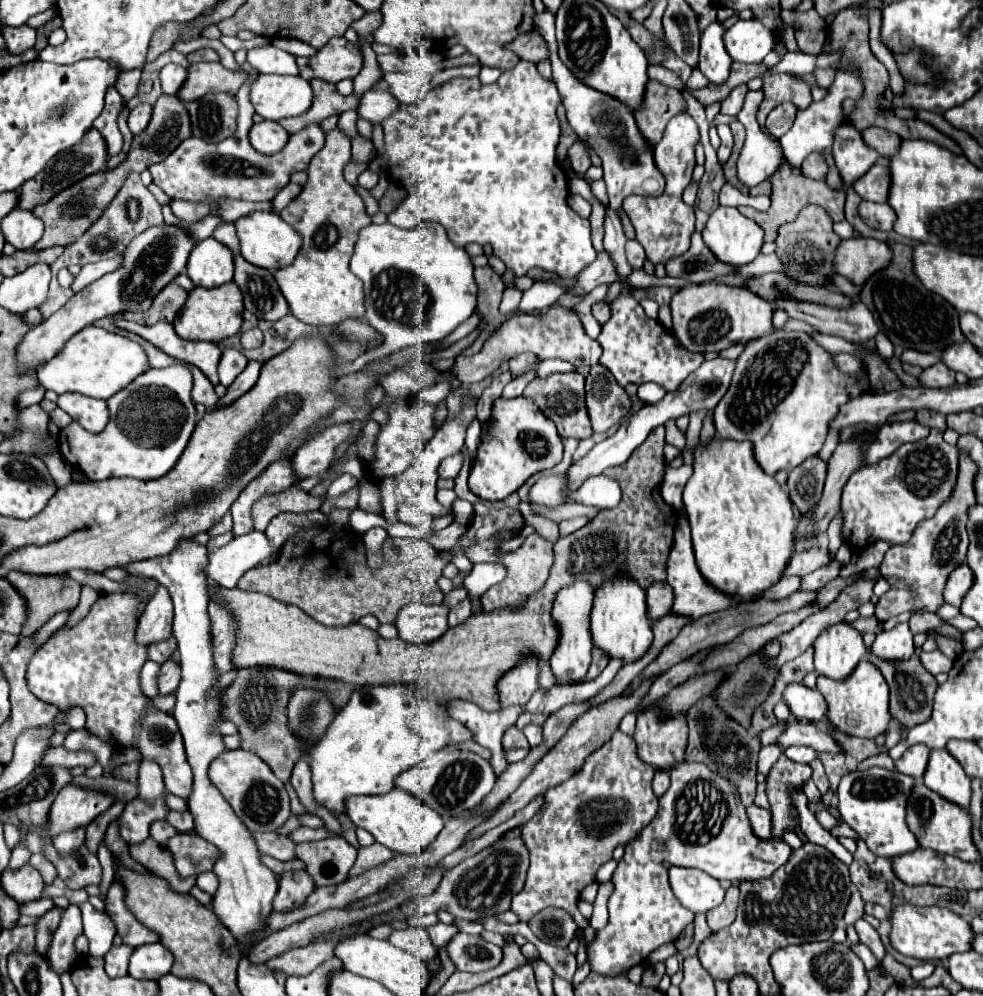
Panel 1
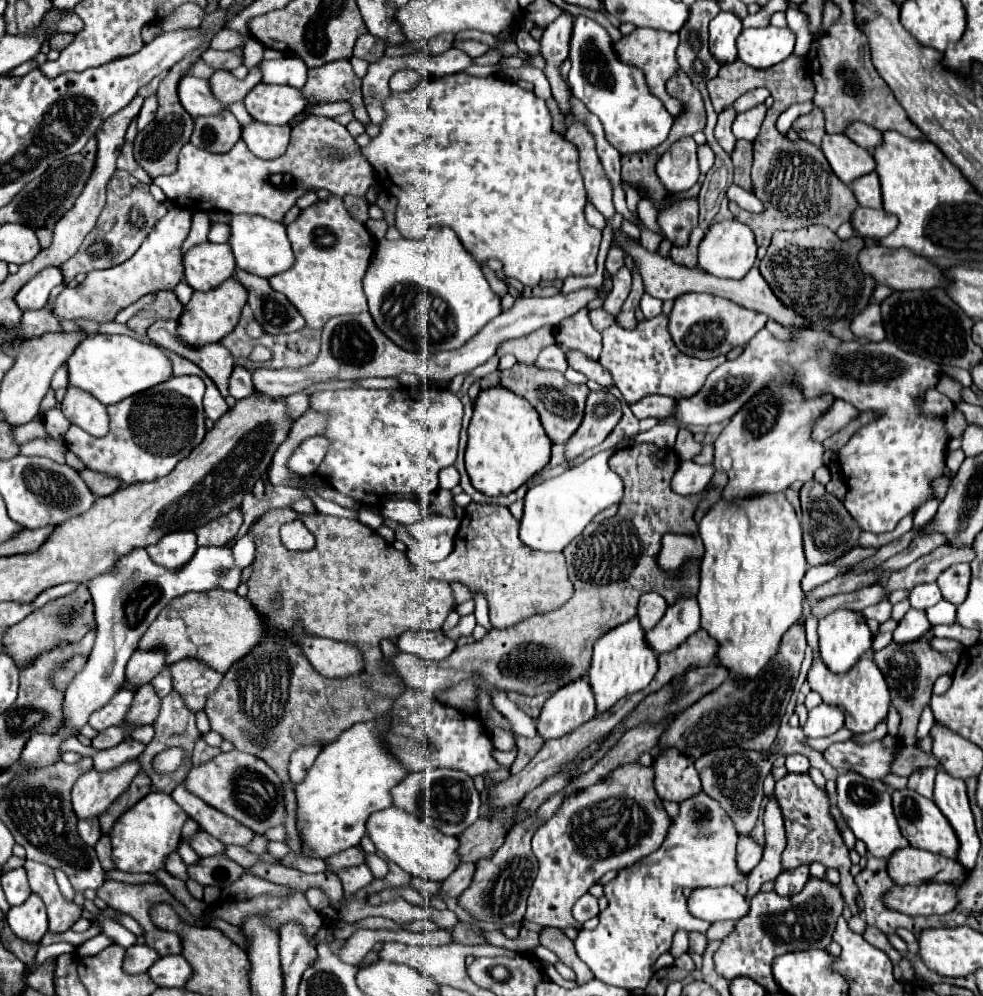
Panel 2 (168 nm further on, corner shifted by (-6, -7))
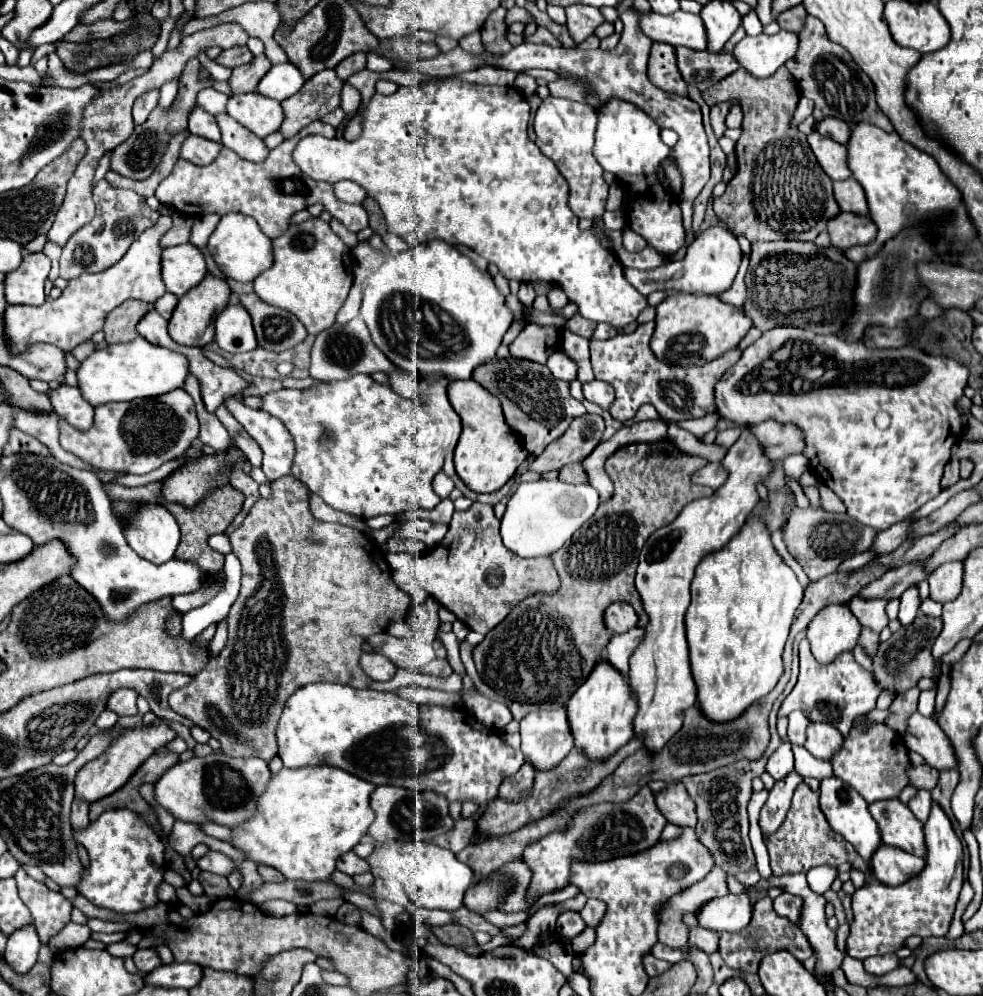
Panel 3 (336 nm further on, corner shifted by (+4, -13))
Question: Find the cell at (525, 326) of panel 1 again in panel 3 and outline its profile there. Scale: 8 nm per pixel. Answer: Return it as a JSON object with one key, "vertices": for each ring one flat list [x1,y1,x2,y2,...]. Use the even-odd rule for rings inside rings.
{"vertices":[[604,380,586,382,586,384,582,386,582,390,584,390,586,400,596,402,596,404,600,404,600,406,606,408,606,410,608,410,610,404,614,402,614,390,612,390,612,386,610,386,608,382,604,382]]}

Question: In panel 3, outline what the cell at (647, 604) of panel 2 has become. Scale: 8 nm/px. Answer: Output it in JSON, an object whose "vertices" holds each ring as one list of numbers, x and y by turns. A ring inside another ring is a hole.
{"vertices":[[616,602,604,612,604,622,614,634,624,634,638,624,638,614,628,602]]}

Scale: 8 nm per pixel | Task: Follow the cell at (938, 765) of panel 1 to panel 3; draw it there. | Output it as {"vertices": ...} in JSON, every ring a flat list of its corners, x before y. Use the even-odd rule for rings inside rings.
{"vertices":[[932,802,930,818,926,822,926,842,928,856,926,868,898,888,884,886,878,880,872,880,864,888,856,890,852,896,854,922,850,924,850,936,846,952,852,958,868,958,874,954,888,954,902,948,904,940,912,934,922,938,926,936,944,936,954,916,954,906,964,884,964,846,956,836,954,826,942,806]]}

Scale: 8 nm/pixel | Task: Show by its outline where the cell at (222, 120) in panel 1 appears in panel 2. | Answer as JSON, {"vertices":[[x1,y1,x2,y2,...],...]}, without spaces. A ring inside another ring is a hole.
{"vertices":[[226,110,220,116,196,118,194,134,190,142,194,142,194,146,206,152,224,154,240,140,240,134,242,134,242,128,238,120,230,110]]}

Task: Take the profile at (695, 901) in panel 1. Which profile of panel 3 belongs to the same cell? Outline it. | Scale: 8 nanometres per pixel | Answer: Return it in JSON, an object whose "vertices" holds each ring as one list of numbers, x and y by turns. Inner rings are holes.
{"vertices":[[726,894,700,906,696,912,698,926,714,932,740,932,748,926,752,902,748,894]]}

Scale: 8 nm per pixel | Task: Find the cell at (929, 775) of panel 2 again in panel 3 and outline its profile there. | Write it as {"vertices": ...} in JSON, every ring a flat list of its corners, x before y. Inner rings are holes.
{"vertices":[[918,790,916,796,908,802,908,808,910,808,910,810,914,812,914,816,920,818,922,822,928,820,930,806,932,806,932,798,930,798,930,792,928,792,928,790]]}

